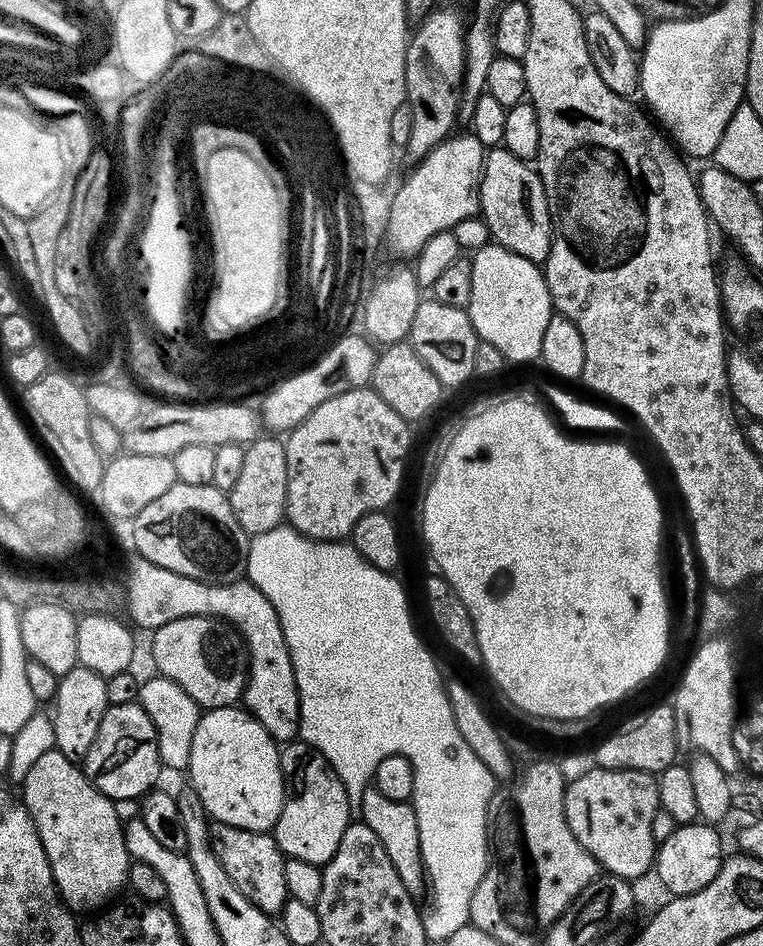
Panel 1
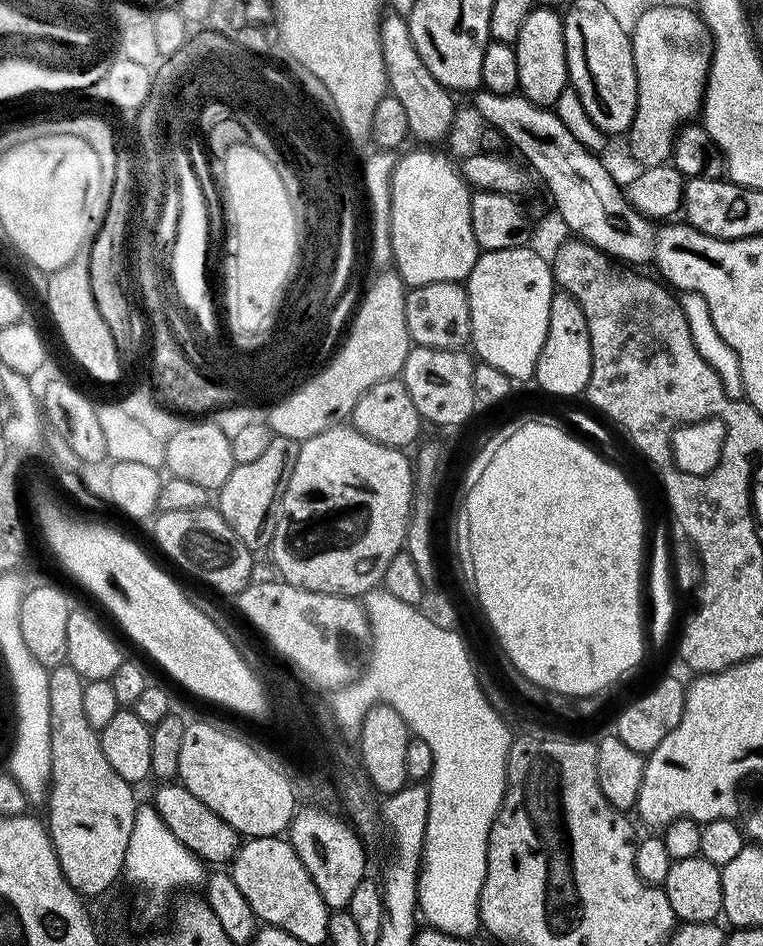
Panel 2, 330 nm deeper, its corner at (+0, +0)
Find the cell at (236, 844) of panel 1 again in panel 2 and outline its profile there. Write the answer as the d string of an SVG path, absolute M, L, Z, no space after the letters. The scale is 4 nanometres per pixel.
M179 782L157 784L160 785L157 786L156 793L150 797L150 803L170 830L170 834L174 834L174 838L178 838L178 842L182 842L182 846L186 846L195 856L199 856L205 865L227 865L242 843L242 837L234 830L234 826L218 818L218 814L214 814L214 810L206 806L206 802L194 798L194 794L190 794L190 790L184 784Z

